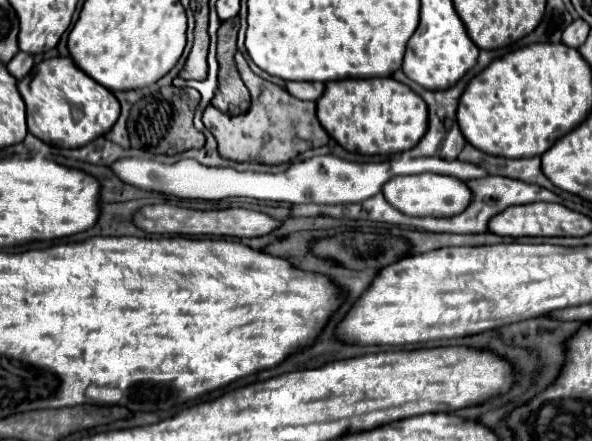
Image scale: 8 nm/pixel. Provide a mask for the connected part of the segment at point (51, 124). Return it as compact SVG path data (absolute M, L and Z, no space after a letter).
M71 58L43 60L19 82L19 92L27 104L27 128L45 144L59 148L79 148L111 130L119 116L119 102L111 90L89 78Z

